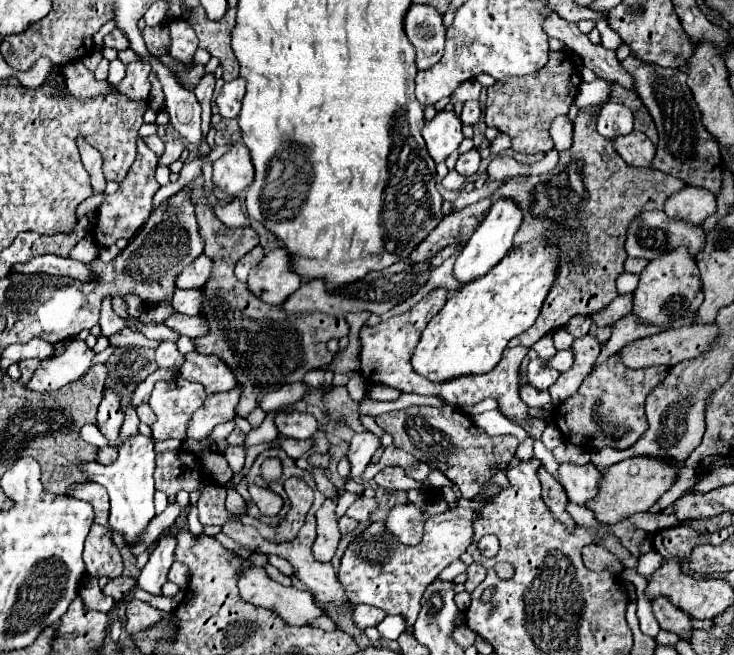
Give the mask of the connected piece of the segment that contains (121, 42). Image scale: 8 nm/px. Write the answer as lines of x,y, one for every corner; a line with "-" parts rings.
115,28
110,34
108,34
102,44
103,48
115,48
118,51
124,50
129,47
129,42
127,38
118,30
118,28

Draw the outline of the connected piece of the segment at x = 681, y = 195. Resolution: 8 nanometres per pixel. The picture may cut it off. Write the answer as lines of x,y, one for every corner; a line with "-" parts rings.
684,186
684,190
678,190
664,202
664,212
670,218
700,226
710,214
716,212
716,198
712,192
700,190
698,186

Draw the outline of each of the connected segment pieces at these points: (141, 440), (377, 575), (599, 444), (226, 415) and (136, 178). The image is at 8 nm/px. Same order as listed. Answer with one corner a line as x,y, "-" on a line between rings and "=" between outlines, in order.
134,434
128,442
118,450
118,458
110,466
100,466
96,462
88,462
82,466
84,474
90,476
92,482
102,484
110,496
110,526
118,530
126,544
132,548
136,538
144,532
148,522
154,518
154,440
142,434
=
454,508
454,510
446,510
442,514
430,516
426,520
424,526
424,536
420,540
418,546
404,546
400,542
396,542
396,536
392,532
386,530
384,522
372,522
362,534
358,534
348,548
344,550
344,556
340,560
340,570
338,570
338,578
346,588
346,594
350,598
350,602
356,604
368,604
368,606
376,606
380,610
384,610
386,614
400,614
406,618
408,628
414,626
418,612
420,612
420,598
426,590
426,586
454,560
458,560
466,548
472,544
472,536
474,536
474,528
472,522
476,520
476,512
468,510
468,508
=
614,354
606,362
598,364
578,388
578,394
572,394
556,408
554,424
564,434
564,438
580,448
600,450
604,446
624,450
646,432
648,424
644,418
644,400
656,388
656,380
664,380
668,374
666,366
652,368
626,368
620,362
620,356
=
236,386
230,392
212,394
204,400
204,406
192,414
192,422
188,422
188,438
204,440
216,424
234,420
234,408
240,400
240,386
=
138,146
138,158
132,164
126,180
122,180
120,188
114,194
106,196
104,202
98,206
96,222
90,228
90,234
96,242
96,246
100,246
100,248
112,246
112,244
116,244
118,238
130,240
136,234
136,230
140,226
144,226
144,222
152,214
152,196
160,188
160,184
154,178
156,166
158,166
158,156
148,146

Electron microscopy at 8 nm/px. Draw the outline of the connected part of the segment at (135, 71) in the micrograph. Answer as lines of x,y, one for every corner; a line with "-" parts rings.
134,62
126,66
126,76
114,84
114,90
120,94
128,96
130,100
146,100
150,92
150,82
148,82
150,66
142,62

